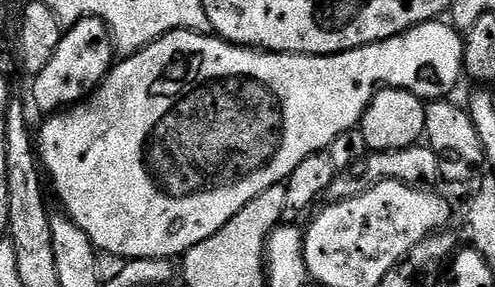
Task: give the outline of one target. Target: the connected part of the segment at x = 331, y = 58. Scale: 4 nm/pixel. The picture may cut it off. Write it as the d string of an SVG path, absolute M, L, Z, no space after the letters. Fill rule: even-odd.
M448 21L423 23L381 43L371 43L337 55L278 55L251 47L235 47L212 33L200 35L196 31L171 31L138 53L121 58L87 99L63 113L49 114L45 118L48 120L40 127L40 133L38 129L38 159L50 184L51 194L53 191L57 201L64 206L61 207L63 214L86 232L93 247L110 255L121 255L126 260L172 259L183 256L194 245L206 241L206 237L218 233L218 229L222 229L222 225L226 225L226 221L237 215L250 200L258 197L258 193L287 181L306 157L327 152L328 146L342 137L342 133L359 128L360 119L381 88L397 87L425 101L444 101L451 96L448 94L459 85L463 75L464 41L461 32Z

